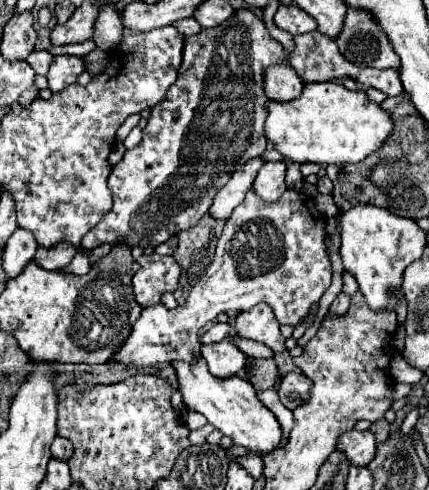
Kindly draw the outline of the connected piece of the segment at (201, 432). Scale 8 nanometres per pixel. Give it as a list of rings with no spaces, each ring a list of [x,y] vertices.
[[[205,424],[203,428],[193,430],[193,432],[189,434],[189,440],[191,440],[191,444],[205,444],[205,442],[207,442],[207,436],[209,436],[211,432],[213,432],[213,426]]]

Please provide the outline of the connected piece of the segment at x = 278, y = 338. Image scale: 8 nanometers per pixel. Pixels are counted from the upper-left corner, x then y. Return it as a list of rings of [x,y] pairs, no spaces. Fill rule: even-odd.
[[[257,304],[249,312],[241,312],[237,316],[235,332],[243,338],[251,338],[255,342],[269,346],[273,352],[285,350],[285,338],[279,332],[279,322],[273,310],[265,304]]]

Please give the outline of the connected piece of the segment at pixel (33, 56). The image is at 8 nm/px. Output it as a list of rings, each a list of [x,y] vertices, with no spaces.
[[[33,50],[27,58],[27,62],[33,66],[33,70],[41,76],[47,76],[49,72],[49,66],[53,62],[53,56],[47,52],[47,50]]]

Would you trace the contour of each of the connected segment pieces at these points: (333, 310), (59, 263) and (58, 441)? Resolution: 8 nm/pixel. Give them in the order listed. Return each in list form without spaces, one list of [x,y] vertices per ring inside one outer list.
[[[341,292],[341,294],[331,302],[331,306],[329,306],[329,312],[327,312],[327,314],[329,314],[329,316],[341,316],[341,314],[347,314],[349,304],[351,304],[349,296]]]
[[[61,242],[51,248],[39,248],[35,254],[35,262],[47,270],[61,270],[71,262],[75,252],[77,250],[73,246],[69,246],[67,242]]]
[[[57,436],[57,438],[53,440],[51,454],[53,454],[53,458],[57,458],[57,460],[67,460],[67,458],[73,454],[73,446],[71,446],[69,440]]]

